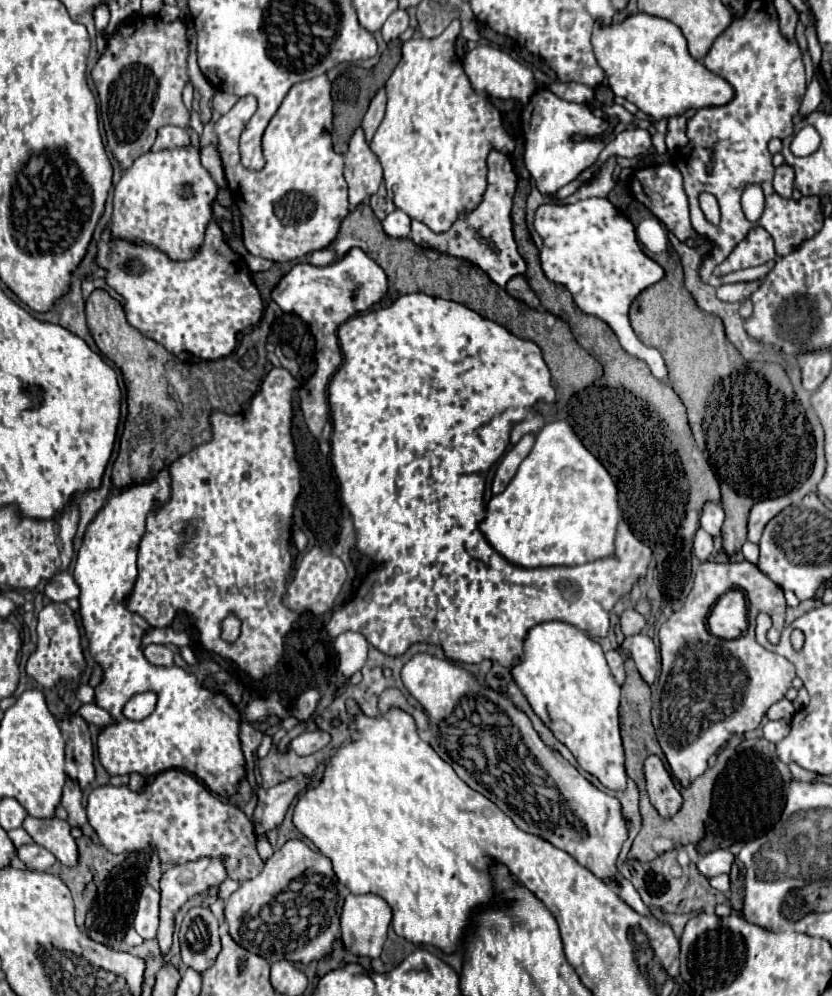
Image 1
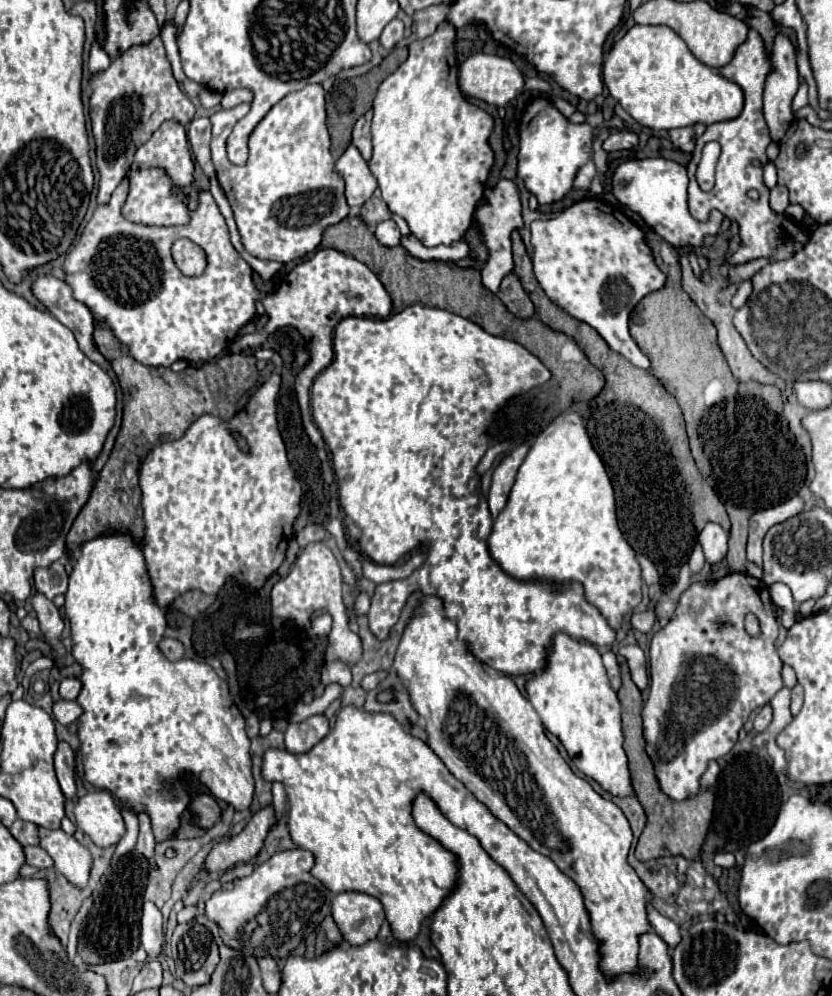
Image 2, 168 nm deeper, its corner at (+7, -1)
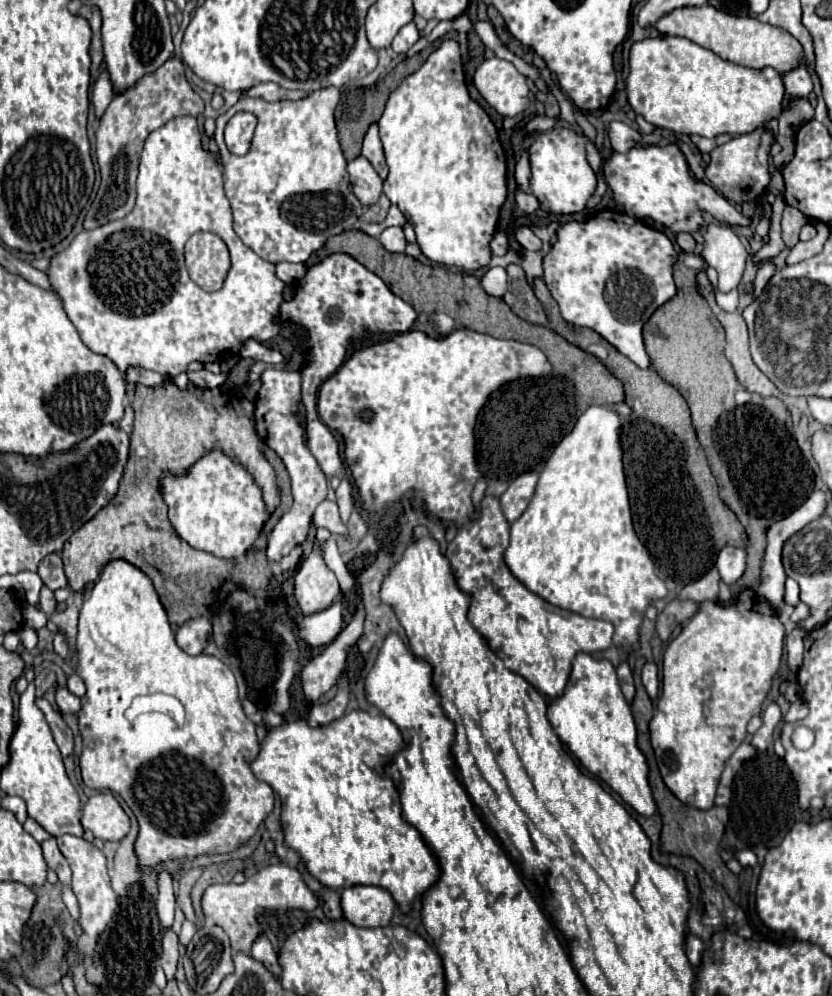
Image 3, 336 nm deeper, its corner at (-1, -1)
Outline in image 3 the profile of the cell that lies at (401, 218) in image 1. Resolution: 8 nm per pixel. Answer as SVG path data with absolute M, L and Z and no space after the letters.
M388 227L380 235L380 243L386 247L390 253L404 253L406 249L406 237L402 227Z

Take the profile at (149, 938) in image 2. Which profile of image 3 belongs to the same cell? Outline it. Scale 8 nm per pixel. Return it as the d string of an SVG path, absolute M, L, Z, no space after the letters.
M172 929L162 931L162 953L160 953L160 965L168 979L174 977L178 963L178 935Z

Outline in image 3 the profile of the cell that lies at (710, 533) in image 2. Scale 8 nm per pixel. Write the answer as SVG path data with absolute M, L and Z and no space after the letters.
M724 545L718 551L716 569L718 569L718 573L726 585L732 585L744 573L744 567L746 567L746 551L744 549Z

